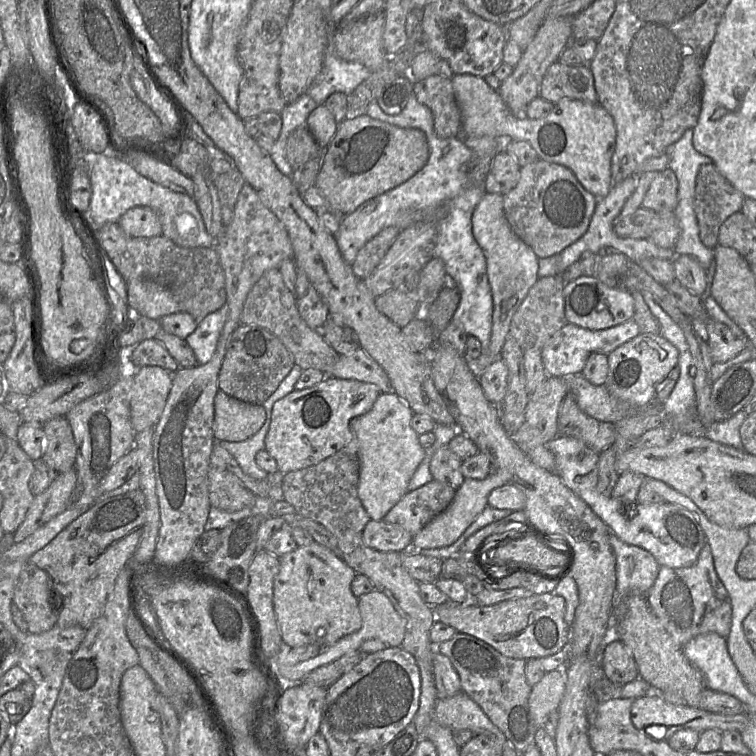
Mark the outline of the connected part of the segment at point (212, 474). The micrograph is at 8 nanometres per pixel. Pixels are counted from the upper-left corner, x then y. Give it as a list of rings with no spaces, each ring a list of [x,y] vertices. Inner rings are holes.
[[[210,464],[208,491],[211,507],[236,512],[255,503],[256,496],[231,472]]]

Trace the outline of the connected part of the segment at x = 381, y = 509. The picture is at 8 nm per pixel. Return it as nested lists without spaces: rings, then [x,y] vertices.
[[[394,392],[380,394],[367,413],[350,423],[358,443],[360,474],[358,497],[371,520],[381,521],[408,493],[409,482],[427,451],[412,428],[414,413]]]

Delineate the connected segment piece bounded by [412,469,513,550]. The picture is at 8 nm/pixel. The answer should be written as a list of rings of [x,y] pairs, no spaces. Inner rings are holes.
[[[507,469],[493,470],[487,478],[481,480],[465,479],[450,505],[413,536],[412,548],[415,550],[435,549],[453,544],[488,506],[488,497],[491,492],[512,481],[513,473]]]

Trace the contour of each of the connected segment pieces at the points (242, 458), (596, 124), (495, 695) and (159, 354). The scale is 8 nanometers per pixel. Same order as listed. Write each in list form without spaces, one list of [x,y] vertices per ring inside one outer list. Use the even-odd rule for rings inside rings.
[[[269,416],[269,419],[266,418],[262,428],[255,435],[243,442],[219,441],[221,446],[233,456],[241,470],[246,475],[257,480],[263,480],[268,475],[267,472],[257,466],[255,457],[259,451],[265,449],[264,440],[268,433],[270,422],[271,416]]]
[[[455,74],[452,86],[467,137],[492,136],[528,142],[539,159],[569,168],[581,185],[597,199],[612,188],[612,157],[616,147],[616,125],[613,117],[599,103],[582,100],[560,100],[549,115],[530,119],[514,115],[498,90],[492,89],[483,77]]]
[[[456,633],[450,640],[438,644],[435,651],[449,659],[459,675],[462,692],[481,707],[520,754],[536,746],[538,727],[529,710],[532,686],[525,677],[527,661],[505,657],[485,642],[463,633]]]
[[[144,339],[132,349],[131,360],[137,368],[158,366],[174,375],[179,370],[176,360],[155,339]]]

